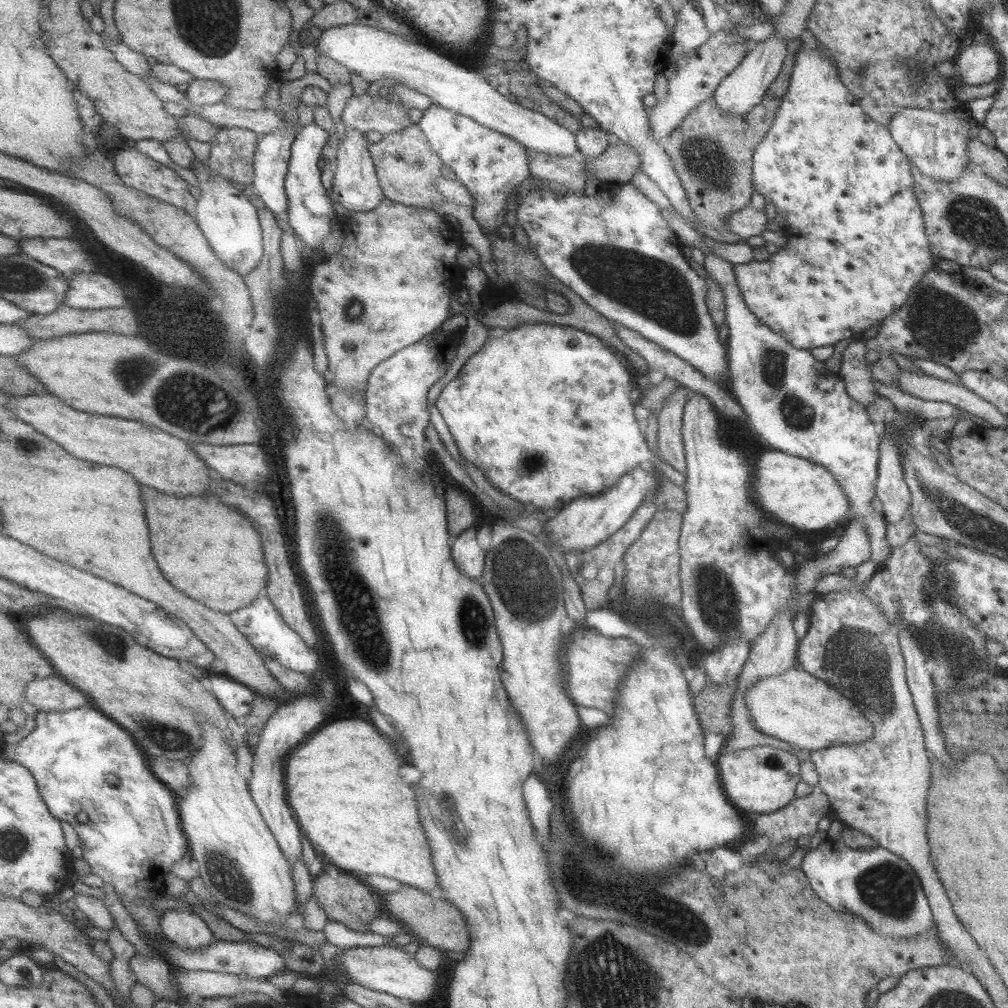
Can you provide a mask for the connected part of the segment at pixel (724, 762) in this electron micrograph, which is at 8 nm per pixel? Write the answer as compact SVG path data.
M754 746L722 752L716 761L727 798L744 813L768 814L785 807L795 798L800 778L798 757L774 746Z

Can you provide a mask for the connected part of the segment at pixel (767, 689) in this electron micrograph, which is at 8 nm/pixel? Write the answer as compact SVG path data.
M799 667L785 670L778 676L759 678L745 695L745 705L755 727L799 749L820 751L832 746L864 742L875 735L870 720L853 700Z

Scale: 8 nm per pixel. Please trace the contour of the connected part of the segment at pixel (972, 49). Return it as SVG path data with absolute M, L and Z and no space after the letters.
M990 41L970 44L958 53L955 60L963 84L980 86L1001 76L1003 60Z

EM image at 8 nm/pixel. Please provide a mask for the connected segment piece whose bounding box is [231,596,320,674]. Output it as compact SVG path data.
M262 596L254 604L250 604L250 607L237 610L231 615L238 628L249 636L249 639L262 654L270 655L288 668L304 674L316 674L316 670L320 668L320 656L316 649L313 649L308 641L288 624L282 611L274 605L269 596Z

